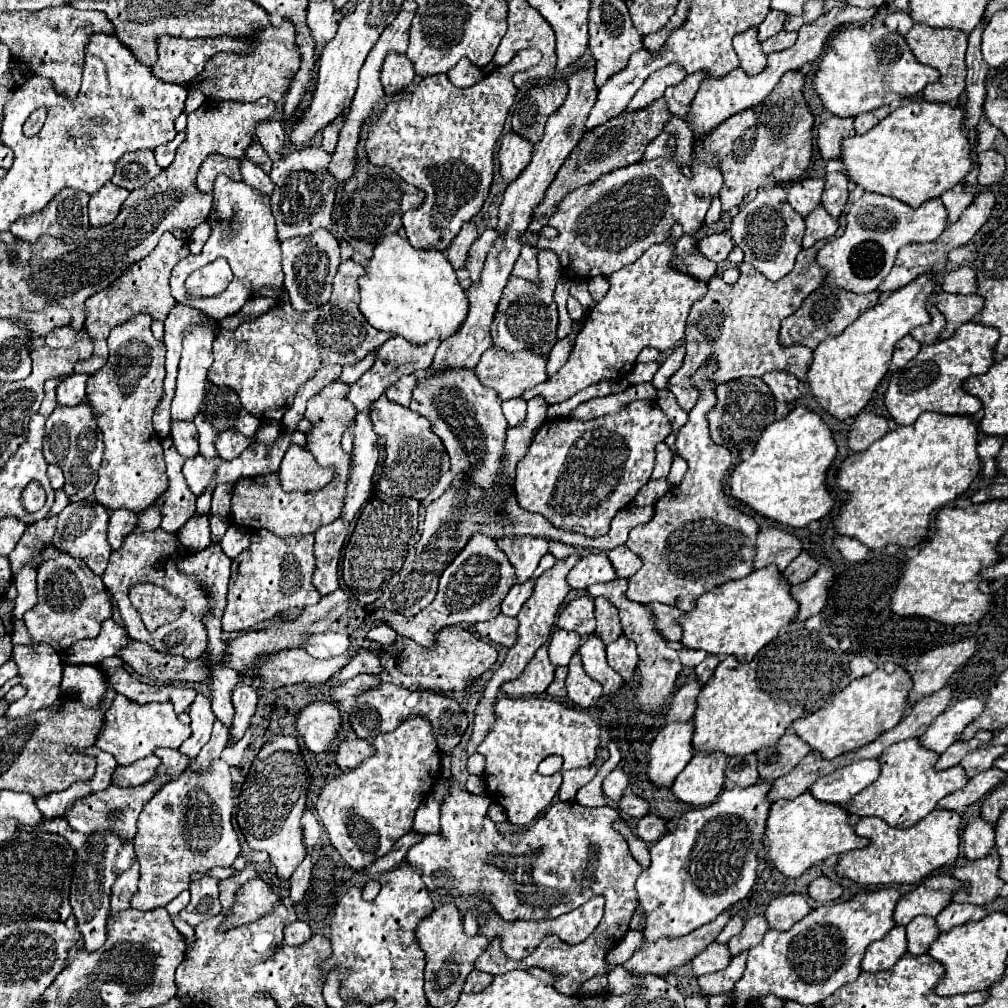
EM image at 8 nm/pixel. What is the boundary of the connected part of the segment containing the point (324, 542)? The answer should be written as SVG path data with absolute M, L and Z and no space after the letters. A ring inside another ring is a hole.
M341 518L314 533L316 568L313 585L323 597L339 588L338 564L348 531Z

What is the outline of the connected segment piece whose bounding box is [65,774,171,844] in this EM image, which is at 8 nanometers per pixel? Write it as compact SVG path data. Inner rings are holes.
M157 774L151 782L141 784L141 786L135 786L135 788L119 788L119 786L113 786L111 784L107 790L83 798L83 802L75 802L75 806L69 810L69 814L65 814L65 818L69 820L69 824L75 830L85 832L87 836L93 836L97 832L107 832L109 830L109 832L115 832L121 838L123 844L133 842L135 840L135 834L137 834L137 818L141 814L141 808L169 780L171 780L169 774Z

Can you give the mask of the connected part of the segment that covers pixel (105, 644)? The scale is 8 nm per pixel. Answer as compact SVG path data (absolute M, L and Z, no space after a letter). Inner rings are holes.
M115 620L103 622L103 628L95 640L85 640L83 646L71 646L63 662L65 664L99 664L107 656L117 656L127 646L125 630Z

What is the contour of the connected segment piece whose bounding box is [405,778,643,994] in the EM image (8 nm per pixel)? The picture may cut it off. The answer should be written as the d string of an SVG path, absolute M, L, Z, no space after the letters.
M453 778L444 780L449 784L450 789L449 796L445 798L440 807L441 830L437 834L425 836L419 844L409 848L409 852L405 856L405 862L409 866L415 866L421 870L421 878L431 892L437 892L443 896L463 896L463 894L483 896L485 900L489 900L493 904L493 908L507 922L515 922L515 920L539 922L539 920L547 920L547 918L557 918L563 912L571 912L573 908L579 908L579 904L587 902L587 898L593 898L593 896L605 898L605 910L601 922L581 944L568 946L564 943L561 944L557 936L549 935L543 939L543 942L529 958L511 960L511 958L505 958L500 938L497 937L487 946L487 950L475 960L475 968L497 976L497 974L505 974L509 970L527 970L531 966L541 966L549 972L561 974L561 980L555 984L555 988L561 994L575 994L575 990L581 982L595 978L595 976L605 976L605 972L609 972L607 964L605 964L605 956L627 934L629 922L631 922L635 908L639 904L637 894L635 894L635 880L643 870L641 864L631 856L627 840L613 828L615 822L623 820L619 816L619 812L611 806L585 808L577 802L569 804L569 802L559 800L541 818L537 818L537 822L533 826L529 826L527 830L503 836L497 832L495 822L491 822L485 814L485 796L475 796L475 794L465 792L457 782L453 781Z

